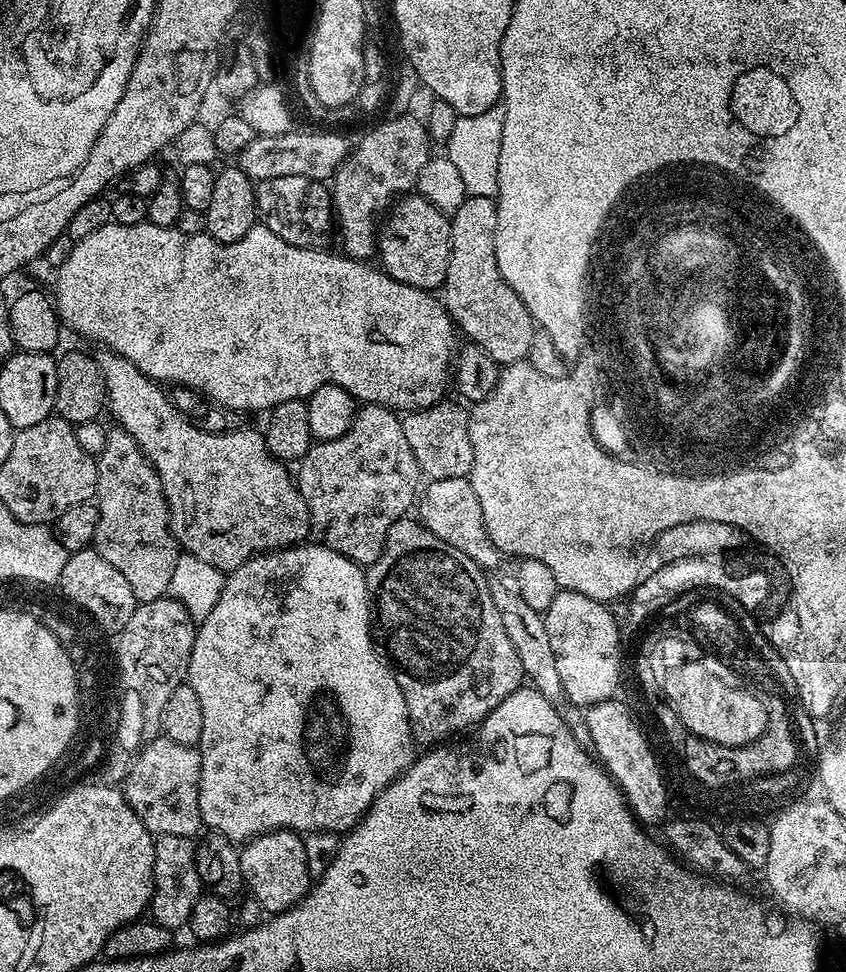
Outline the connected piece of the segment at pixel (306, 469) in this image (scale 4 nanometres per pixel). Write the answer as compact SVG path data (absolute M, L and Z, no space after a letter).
M364 404L363 406L357 407L356 416L352 419L352 425L350 430L346 430L346 434L342 434L342 438L334 438L333 440L322 440L313 443L312 447L309 448L308 452L298 462L298 467L295 469L294 479L296 487L300 489L302 498L306 502L308 507L308 513L312 519L312 528L316 532L319 539L325 546L330 550L334 550L338 554L342 554L346 558L350 558L354 563L361 566L371 566L375 562L382 552L382 546L384 545L384 539L386 534L390 530L390 526L394 526L394 522L405 519L409 515L408 512L412 508L412 503L417 503L418 492L416 496L416 483L422 480L422 473L418 462L414 458L414 450L410 450L410 445L406 443L406 434L402 434L402 419L393 409L383 408L380 404Z

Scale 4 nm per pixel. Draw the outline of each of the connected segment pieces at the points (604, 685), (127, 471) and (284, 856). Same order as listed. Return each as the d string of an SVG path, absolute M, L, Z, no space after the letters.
M577 592L556 593L554 602L542 613L546 635L554 654L554 663L561 678L562 690L569 704L580 710L590 704L611 700L620 684L621 625L612 617L607 603L586 598Z
M112 426L106 434L106 447L102 454L96 457L96 469L98 482L94 503L100 512L94 541L96 552L102 554L102 558L106 558L106 562L110 562L110 566L114 566L114 570L118 570L122 578L126 578L130 590L134 590L137 602L154 602L159 596L168 595L170 577L174 575L174 562L178 562L182 549L172 537L172 529L168 527L168 503L152 463L145 458L138 442L134 442L134 438L130 438L130 434L124 428Z
M276 828L247 841L240 848L240 861L244 887L263 906L265 913L275 914L293 908L309 890L304 836L291 828Z

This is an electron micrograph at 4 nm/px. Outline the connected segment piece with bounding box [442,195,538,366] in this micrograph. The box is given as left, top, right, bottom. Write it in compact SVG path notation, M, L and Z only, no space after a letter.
M467 195L460 206L451 213L452 237L450 238L450 266L446 266L446 278L442 285L442 303L448 309L448 315L452 323L461 333L468 335L471 343L477 344L498 366L519 364L525 359L530 350L530 342L534 342L534 334L538 325L533 320L530 310L518 298L506 278L502 278L502 270L498 270L498 258L496 257L496 201L490 196Z

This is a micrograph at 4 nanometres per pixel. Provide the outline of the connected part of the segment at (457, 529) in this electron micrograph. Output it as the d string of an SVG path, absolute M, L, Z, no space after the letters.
M446 478L434 480L427 485L428 493L423 493L424 512L428 515L427 527L431 528L450 546L462 550L480 568L491 570L500 564L502 553L494 546L490 534L486 530L486 522L482 518L482 505L478 503L478 494L474 494L474 486L468 478Z

